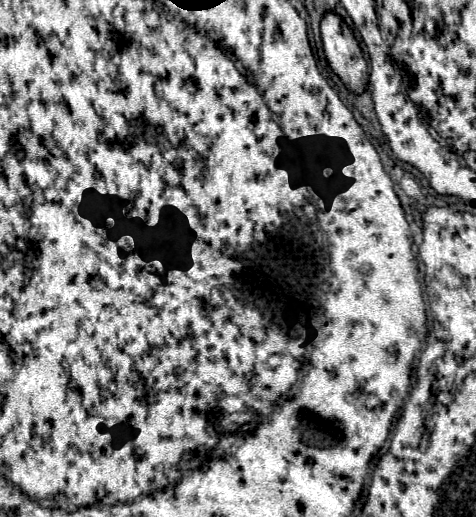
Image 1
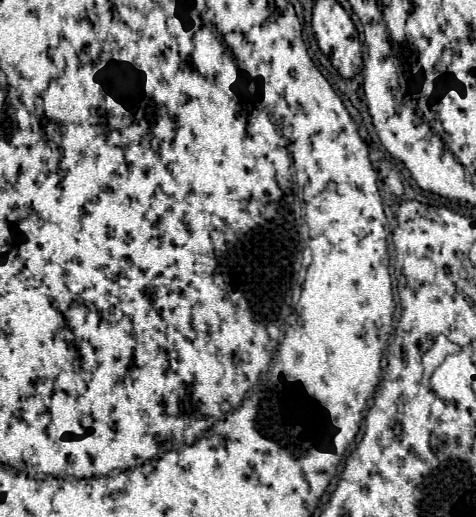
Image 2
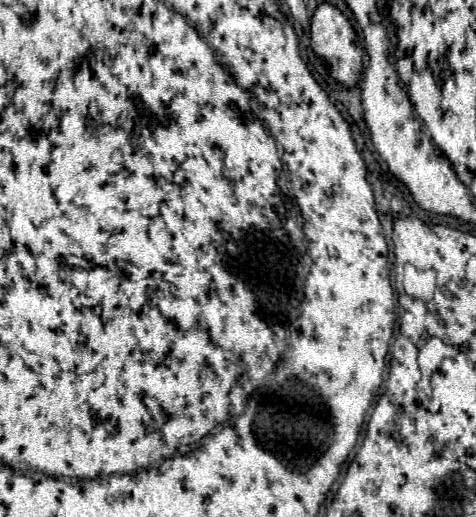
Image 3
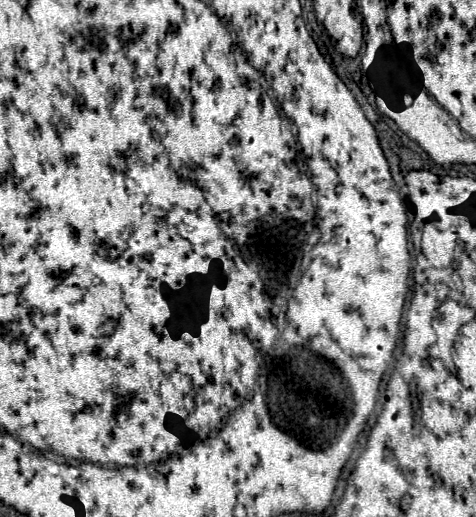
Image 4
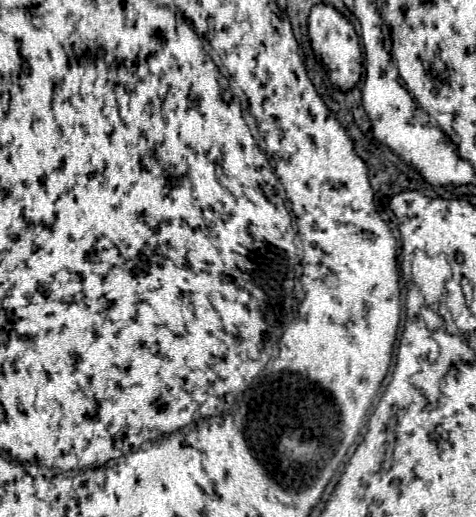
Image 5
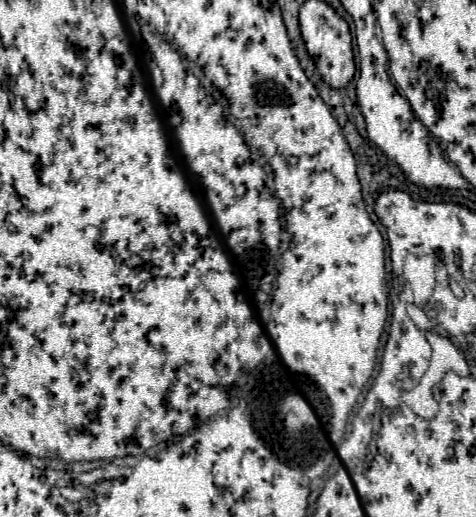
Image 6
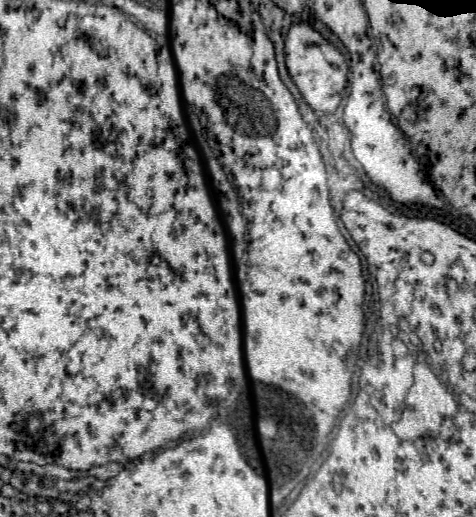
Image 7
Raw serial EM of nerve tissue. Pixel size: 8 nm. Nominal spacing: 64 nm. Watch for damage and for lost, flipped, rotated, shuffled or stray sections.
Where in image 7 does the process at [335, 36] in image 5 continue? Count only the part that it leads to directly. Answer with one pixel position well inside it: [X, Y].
[316, 67]

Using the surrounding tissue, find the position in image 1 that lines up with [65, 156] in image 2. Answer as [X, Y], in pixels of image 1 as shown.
[77, 175]

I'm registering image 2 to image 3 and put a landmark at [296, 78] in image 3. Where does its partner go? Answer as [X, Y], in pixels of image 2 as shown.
[298, 67]

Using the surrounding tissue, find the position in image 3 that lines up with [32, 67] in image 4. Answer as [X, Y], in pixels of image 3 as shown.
[24, 79]

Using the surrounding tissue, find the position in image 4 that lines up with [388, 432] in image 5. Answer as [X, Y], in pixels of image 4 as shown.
[408, 402]

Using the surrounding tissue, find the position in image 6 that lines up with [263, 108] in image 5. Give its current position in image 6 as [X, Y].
[254, 106]

